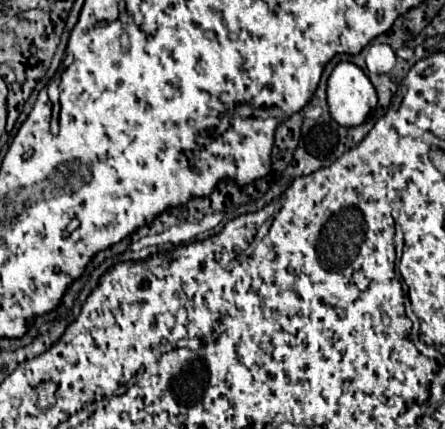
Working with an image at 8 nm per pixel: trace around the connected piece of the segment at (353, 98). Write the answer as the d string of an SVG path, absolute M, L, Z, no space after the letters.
M340 62L332 70L326 86L328 110L340 126L360 126L376 110L378 98L372 82L352 62Z

